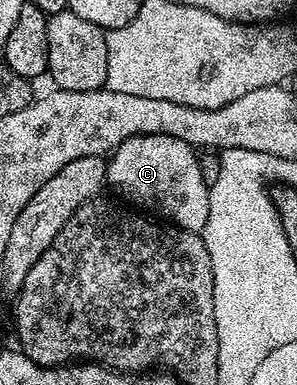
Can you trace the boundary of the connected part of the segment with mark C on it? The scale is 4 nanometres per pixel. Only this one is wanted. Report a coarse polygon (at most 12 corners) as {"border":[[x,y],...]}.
{"border":[[138,134],[106,185],[132,207],[202,234],[209,187],[196,147]]}

